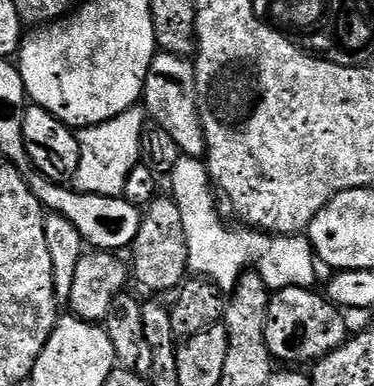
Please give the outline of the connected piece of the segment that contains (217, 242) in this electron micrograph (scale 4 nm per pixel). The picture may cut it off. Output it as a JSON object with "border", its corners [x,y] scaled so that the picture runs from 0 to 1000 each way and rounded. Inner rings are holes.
{"border":[[[487,399],[452,451],[457,466],[457,508],[479,536],[489,565],[489,593],[500,611],[505,694],[524,715],[540,715],[588,744],[594,756],[620,756],[647,707],[666,694],[679,697],[703,723],[725,754],[741,756],[767,744],[799,741],[834,746],[848,718],[848,674],[837,653],[837,635],[813,606],[717,606],[674,588],[644,583],[628,593],[607,588],[580,547],[567,461],[559,456],[556,430],[527,407]]]}

